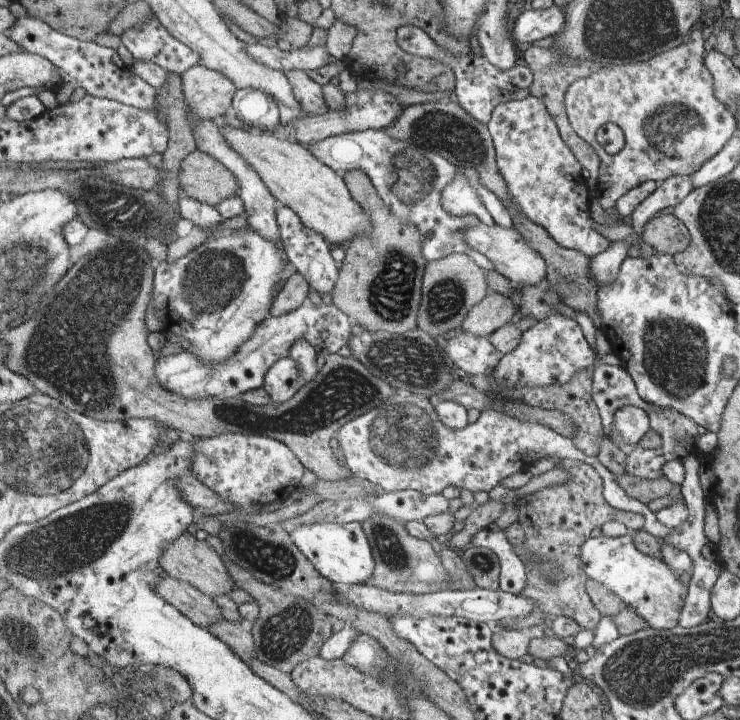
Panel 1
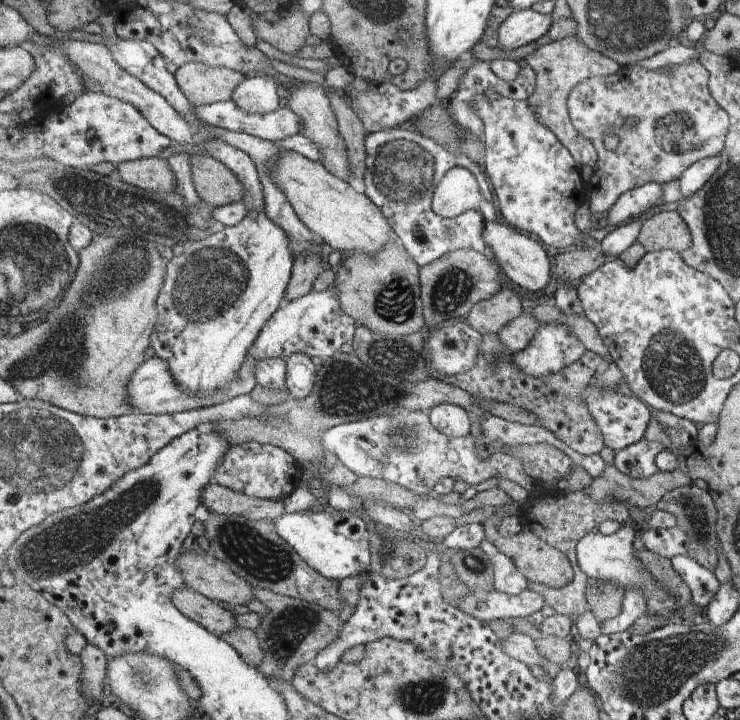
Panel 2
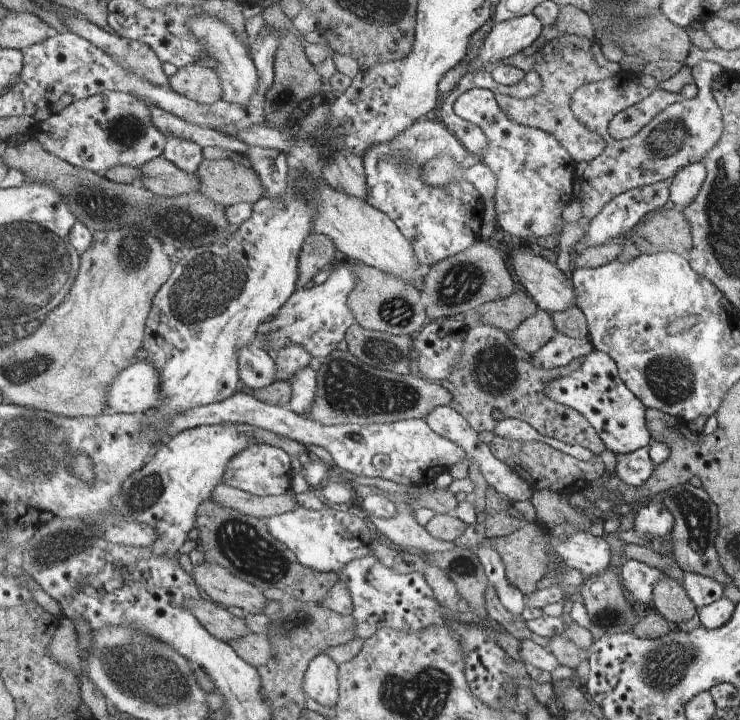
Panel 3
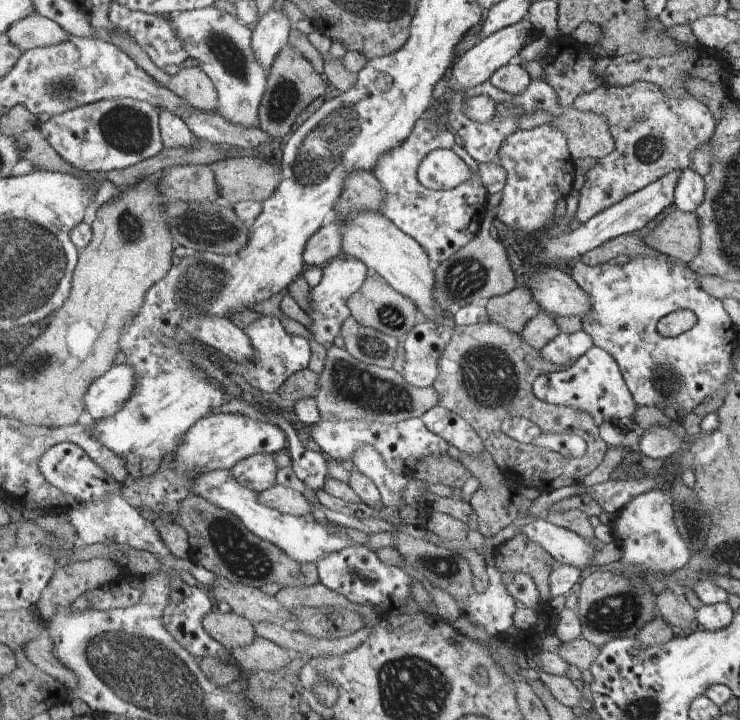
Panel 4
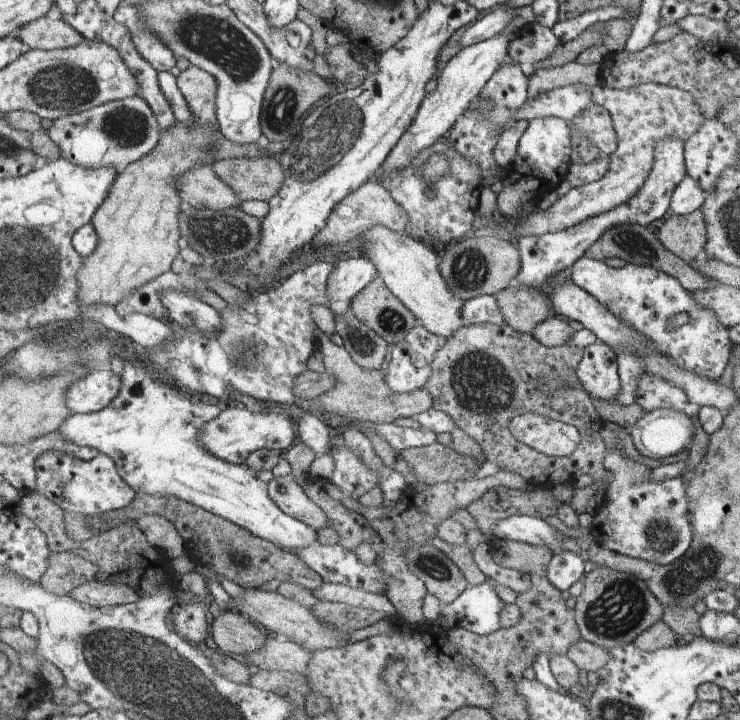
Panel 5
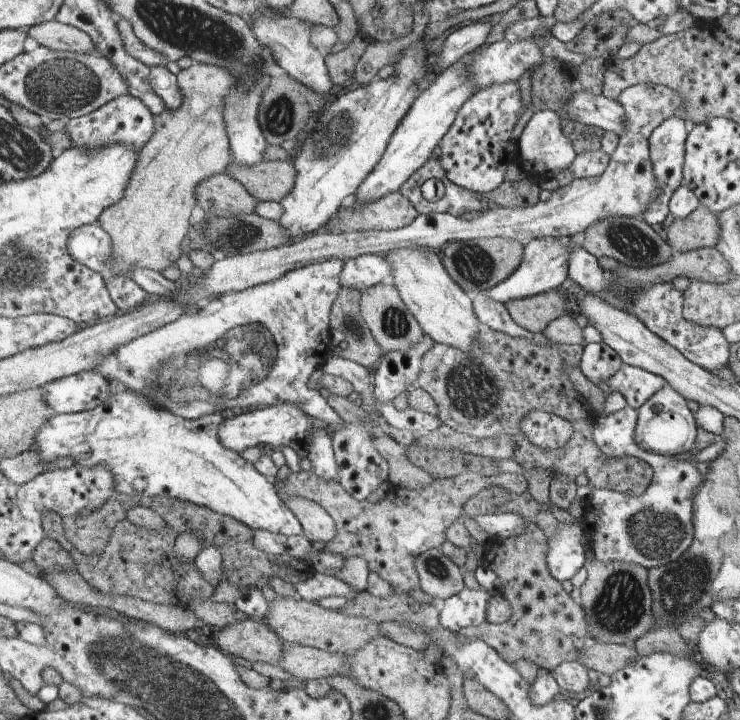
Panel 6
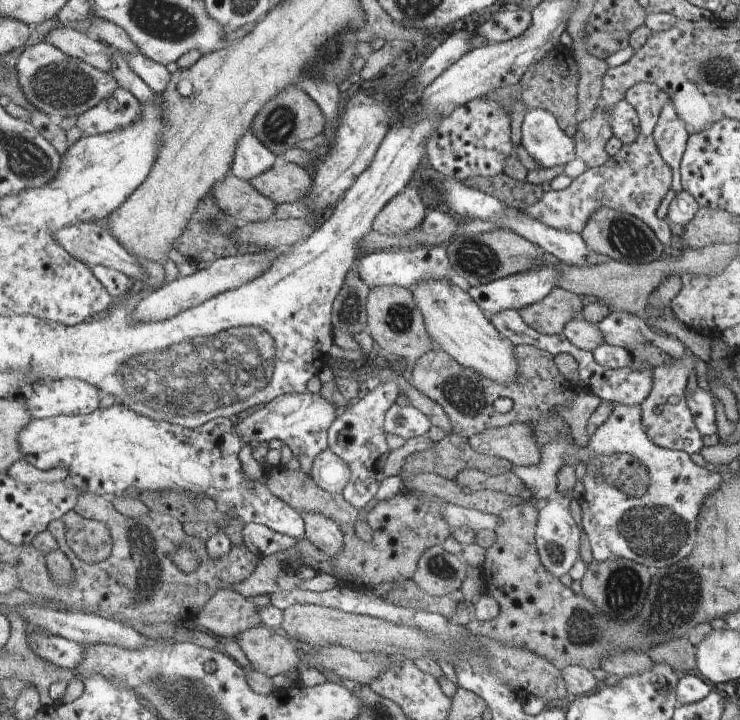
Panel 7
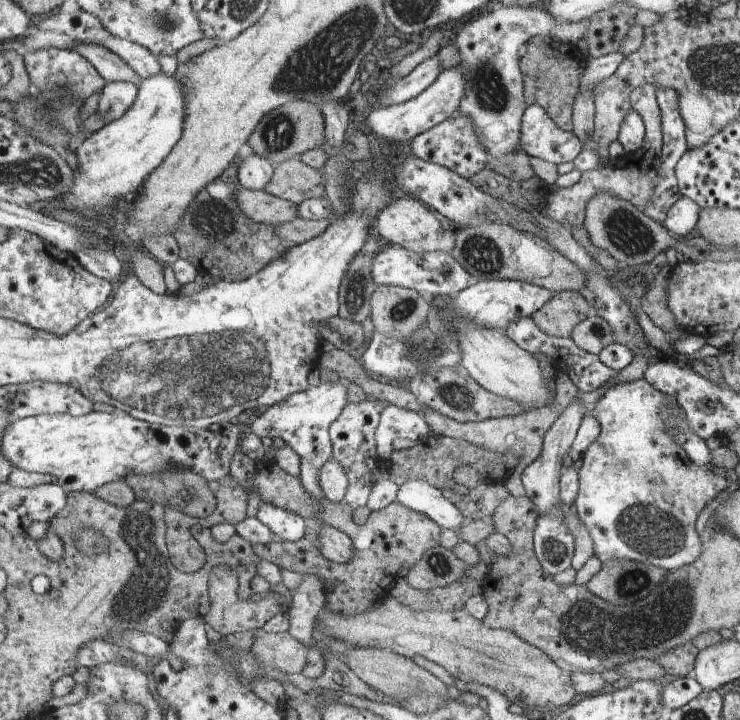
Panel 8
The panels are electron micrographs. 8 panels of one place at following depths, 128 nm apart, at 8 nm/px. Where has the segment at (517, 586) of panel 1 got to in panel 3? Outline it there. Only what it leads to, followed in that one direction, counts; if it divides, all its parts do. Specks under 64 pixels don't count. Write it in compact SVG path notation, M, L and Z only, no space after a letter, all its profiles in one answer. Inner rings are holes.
M484 547L477 554L484 565L488 579L495 588L496 593L499 594L503 606L515 619L521 619L521 614L527 606L527 594L507 580L505 564L499 552L494 550L493 547Z

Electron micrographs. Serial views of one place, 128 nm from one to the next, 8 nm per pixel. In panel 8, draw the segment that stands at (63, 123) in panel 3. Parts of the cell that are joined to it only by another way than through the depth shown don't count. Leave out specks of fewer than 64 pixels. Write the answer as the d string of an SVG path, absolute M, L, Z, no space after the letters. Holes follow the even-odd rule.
M114 81L107 84L100 96L99 116L106 124L119 121L132 109L138 98L139 86L126 82Z

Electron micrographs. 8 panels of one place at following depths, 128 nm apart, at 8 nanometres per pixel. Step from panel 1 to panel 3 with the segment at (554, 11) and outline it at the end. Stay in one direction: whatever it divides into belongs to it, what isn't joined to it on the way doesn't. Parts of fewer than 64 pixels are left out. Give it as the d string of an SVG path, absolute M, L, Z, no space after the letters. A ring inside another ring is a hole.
M534 13L523 16L522 18L515 18L494 24L486 38L484 48L473 59L474 64L468 68L467 74L477 73L481 70L493 70L496 65L501 64L501 60L511 58L511 56L515 56L519 52L524 51L528 46L531 46L544 32L544 28L544 24L541 23L541 20Z

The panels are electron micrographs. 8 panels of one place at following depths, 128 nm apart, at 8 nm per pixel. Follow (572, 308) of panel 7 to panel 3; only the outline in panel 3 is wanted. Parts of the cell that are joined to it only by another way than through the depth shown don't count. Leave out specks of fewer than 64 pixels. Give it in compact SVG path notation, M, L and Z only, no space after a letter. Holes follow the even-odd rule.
M515 292L507 299L483 304L478 313L480 323L511 333L525 320L537 314L538 310L538 305L528 293Z

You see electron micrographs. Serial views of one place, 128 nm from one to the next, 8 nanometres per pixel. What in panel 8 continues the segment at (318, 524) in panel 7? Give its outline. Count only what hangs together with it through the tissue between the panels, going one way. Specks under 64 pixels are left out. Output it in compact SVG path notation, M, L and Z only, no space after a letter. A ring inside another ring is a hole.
M329 524L322 527L319 548L325 558L338 564L350 563L356 551L354 541L345 532Z

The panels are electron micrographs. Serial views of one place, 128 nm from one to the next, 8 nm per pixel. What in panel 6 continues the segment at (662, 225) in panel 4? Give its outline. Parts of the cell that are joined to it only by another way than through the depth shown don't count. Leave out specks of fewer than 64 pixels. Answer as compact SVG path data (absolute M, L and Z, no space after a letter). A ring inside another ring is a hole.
M706 208L694 209L686 218L675 219L667 229L672 252L687 253L715 247L720 238L720 220Z

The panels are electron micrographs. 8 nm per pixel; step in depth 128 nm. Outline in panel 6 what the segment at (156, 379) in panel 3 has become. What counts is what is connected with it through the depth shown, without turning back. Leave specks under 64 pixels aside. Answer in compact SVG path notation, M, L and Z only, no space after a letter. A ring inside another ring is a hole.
M96 371L61 378L44 388L44 402L54 416L95 410L110 397L109 380Z

